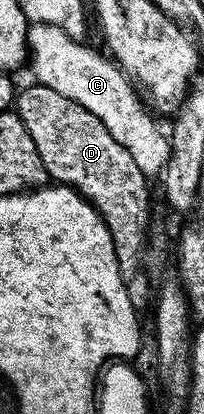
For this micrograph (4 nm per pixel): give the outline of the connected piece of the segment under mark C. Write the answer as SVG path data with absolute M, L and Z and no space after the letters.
M34 22L29 28L27 44L31 52L31 63L33 59L33 75L37 78L34 80L40 86L55 89L55 93L63 93L63 97L87 109L87 113L93 113L103 123L107 133L111 133L111 137L115 137L115 141L119 141L119 145L123 145L123 149L135 157L135 165L139 165L144 175L160 176L165 170L165 164L169 162L171 143L166 132L164 135L153 124L154 116L142 100L142 104L137 100L138 92L129 76L112 58L106 57L100 50L92 51L85 45L84 42L67 37L63 29L50 23Z

